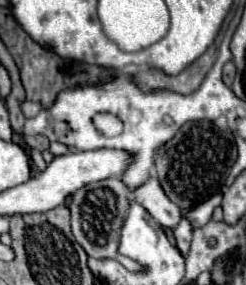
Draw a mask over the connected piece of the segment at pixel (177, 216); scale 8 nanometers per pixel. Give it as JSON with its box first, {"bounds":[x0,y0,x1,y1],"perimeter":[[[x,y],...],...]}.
{"bounds":[135,180,183,230],"perimeter":[[[149,180],[147,184],[143,184],[141,188],[135,190],[135,196],[141,200],[141,206],[163,226],[163,228],[171,228],[175,230],[175,226],[179,224],[179,220],[183,218],[181,208],[177,208],[177,204],[173,204],[161,184],[157,180]]]}

